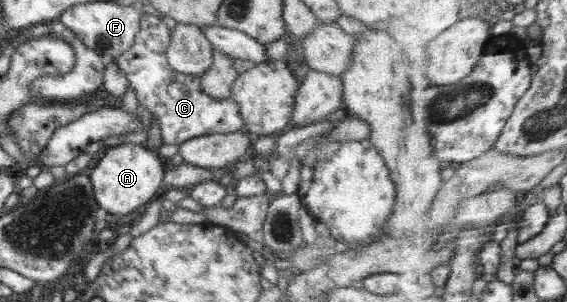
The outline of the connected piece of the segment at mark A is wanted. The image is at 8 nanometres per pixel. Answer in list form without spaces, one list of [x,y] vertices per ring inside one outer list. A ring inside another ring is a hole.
[[[113,141],[103,151],[103,156],[97,160],[97,166],[89,174],[97,204],[108,213],[119,217],[137,210],[140,205],[151,200],[151,196],[157,194],[159,186],[163,184],[162,161],[163,158],[150,151],[148,146]]]

